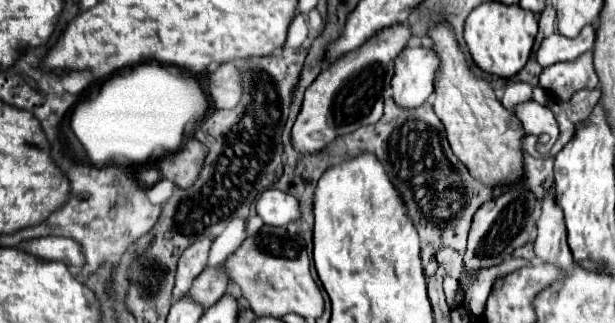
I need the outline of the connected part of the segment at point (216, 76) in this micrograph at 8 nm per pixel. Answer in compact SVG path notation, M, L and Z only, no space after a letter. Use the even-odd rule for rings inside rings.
M232 62L220 64L214 72L210 72L210 96L216 108L234 108L242 94L242 86L238 84L238 68Z

